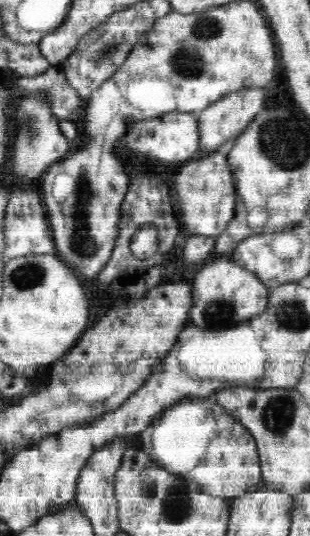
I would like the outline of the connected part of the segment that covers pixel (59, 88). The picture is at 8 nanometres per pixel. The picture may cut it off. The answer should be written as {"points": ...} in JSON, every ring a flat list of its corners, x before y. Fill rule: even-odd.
{"points":[[51,66,45,73,35,77,21,76,17,79,17,87,24,89,41,89,41,85,49,85,43,96,53,97,57,101,57,113,61,113,61,121,73,121,83,113,83,100,77,91,67,83,64,70]]}

